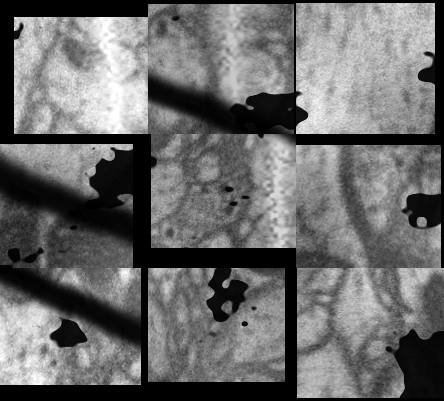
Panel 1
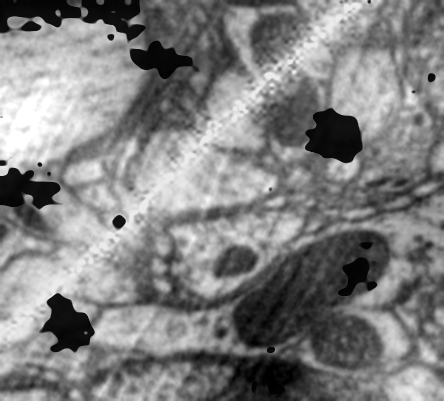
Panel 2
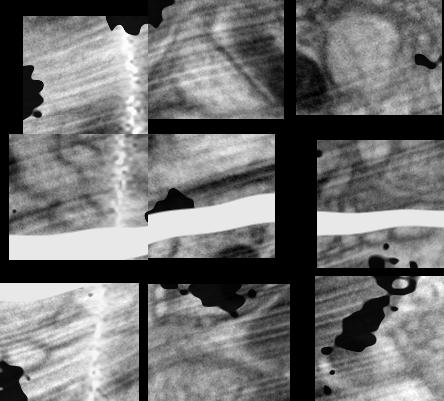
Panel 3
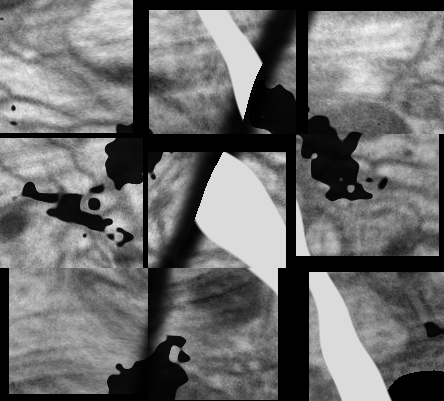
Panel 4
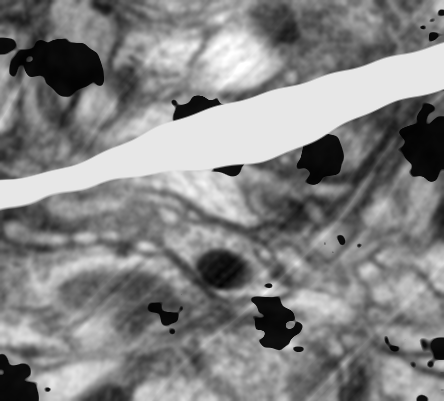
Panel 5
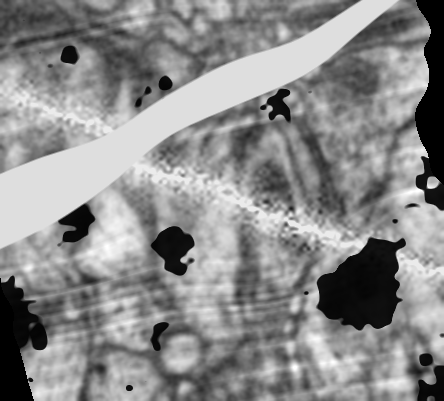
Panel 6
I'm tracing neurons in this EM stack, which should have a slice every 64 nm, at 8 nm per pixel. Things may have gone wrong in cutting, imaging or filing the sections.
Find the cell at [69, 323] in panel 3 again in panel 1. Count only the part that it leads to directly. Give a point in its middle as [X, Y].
[308, 327]

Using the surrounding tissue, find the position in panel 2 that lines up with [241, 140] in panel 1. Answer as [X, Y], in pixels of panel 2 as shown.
[330, 205]

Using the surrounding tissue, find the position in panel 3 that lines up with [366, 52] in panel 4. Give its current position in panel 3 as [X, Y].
[380, 379]

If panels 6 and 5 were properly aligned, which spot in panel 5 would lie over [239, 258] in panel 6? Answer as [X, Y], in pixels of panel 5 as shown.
[214, 214]

